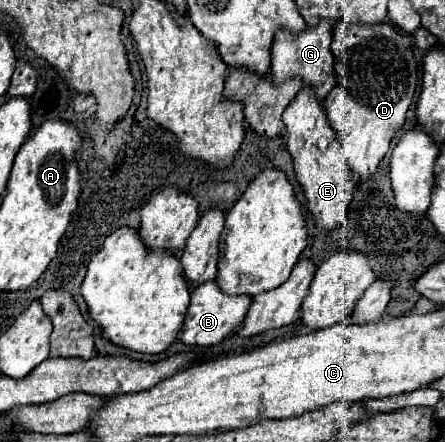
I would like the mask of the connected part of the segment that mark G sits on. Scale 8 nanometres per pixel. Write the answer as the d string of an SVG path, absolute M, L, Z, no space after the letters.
M319 20L319 24L315 24L315 28L305 26L301 32L291 32L289 28L279 28L273 48L271 48L271 52L273 52L273 60L271 60L273 82L283 82L291 76L301 76L303 82L311 84L317 90L317 98L323 100L327 96L327 92L335 86L331 40L333 40L331 20Z

